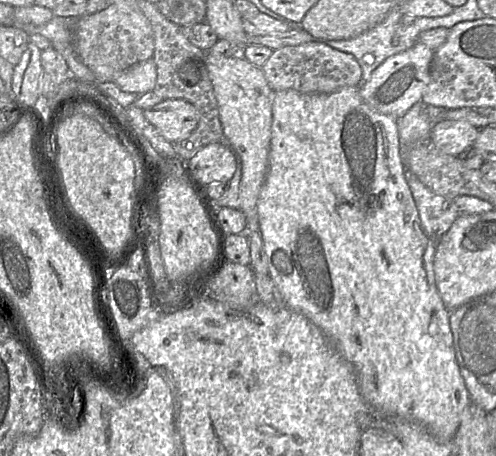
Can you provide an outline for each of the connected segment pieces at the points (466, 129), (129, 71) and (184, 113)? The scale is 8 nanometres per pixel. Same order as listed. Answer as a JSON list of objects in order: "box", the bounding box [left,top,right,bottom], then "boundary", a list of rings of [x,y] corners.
[{"box":[430,120,479,156],"boundary":[[[442,120],[433,125],[430,138],[441,153],[458,156],[473,147],[479,130],[464,120]]]},{"box":[113,57,157,94],"boundary":[[[152,57],[131,65],[113,82],[125,92],[144,94],[154,90],[156,80],[157,67]]]},{"box":[144,99,200,142],"boundary":[[[164,99],[152,108],[145,109],[144,116],[169,142],[187,139],[200,119],[197,108],[183,99]]]}]

